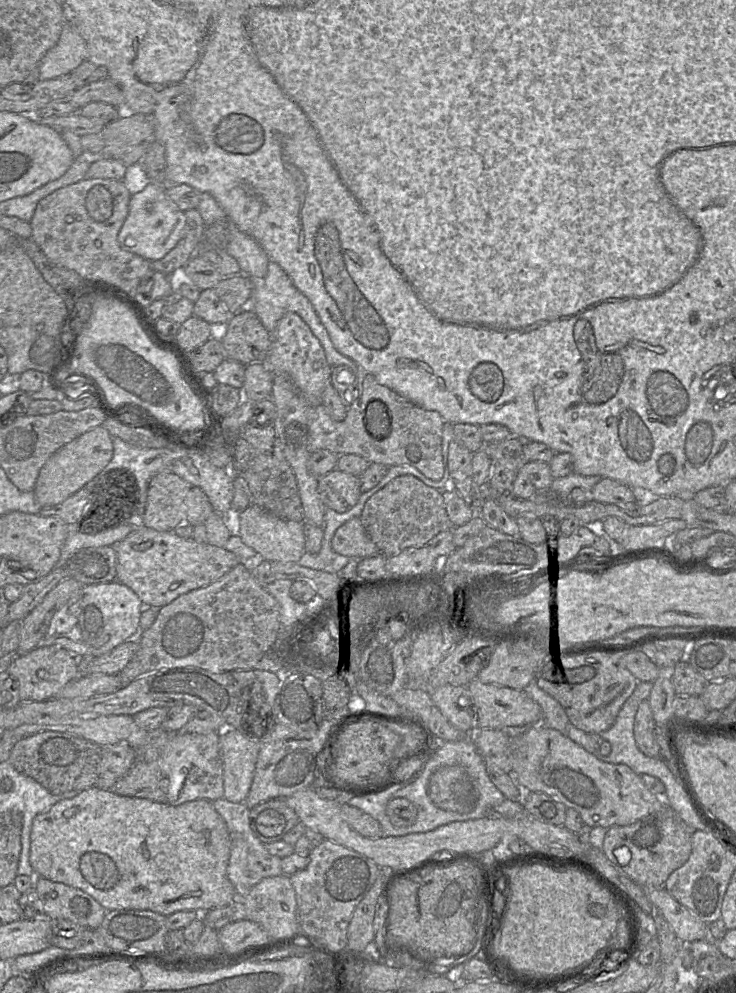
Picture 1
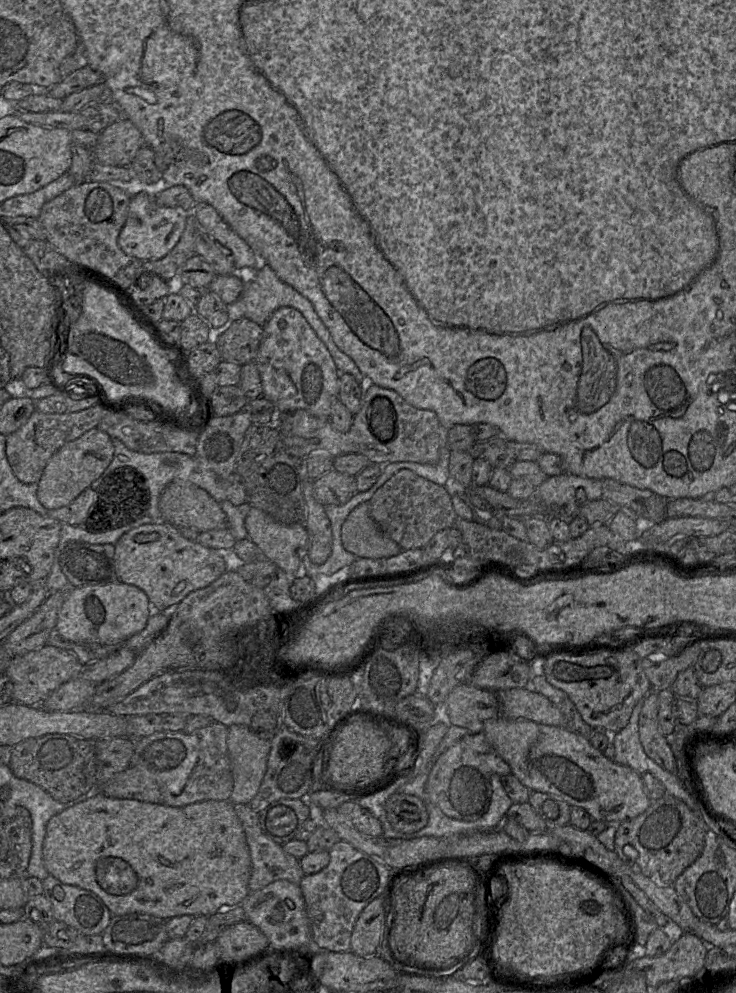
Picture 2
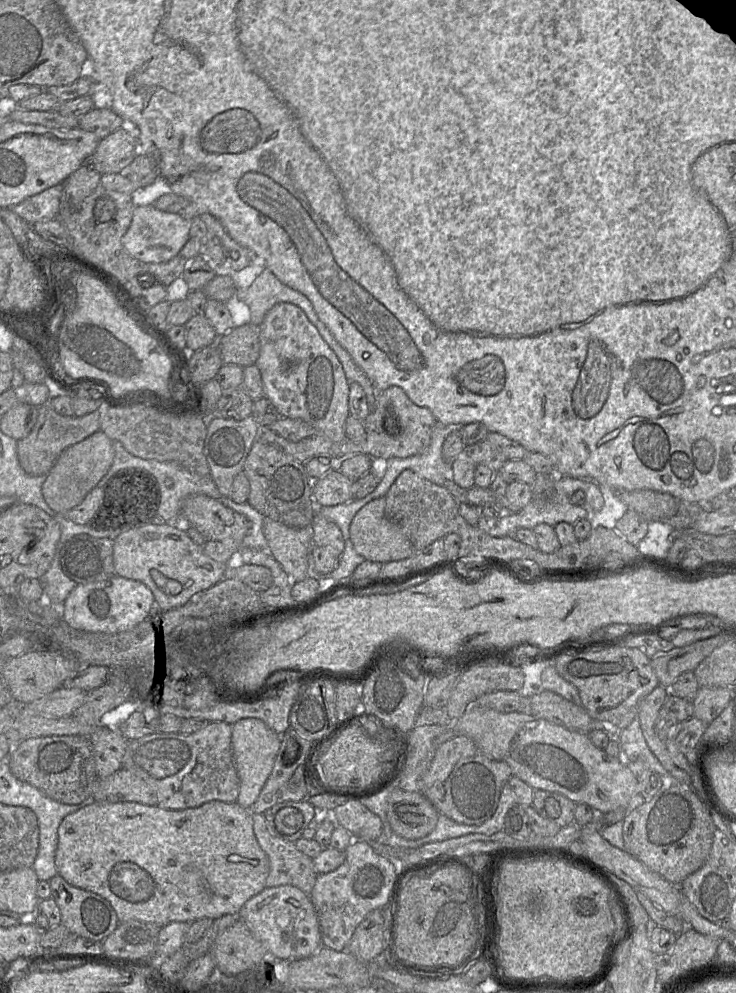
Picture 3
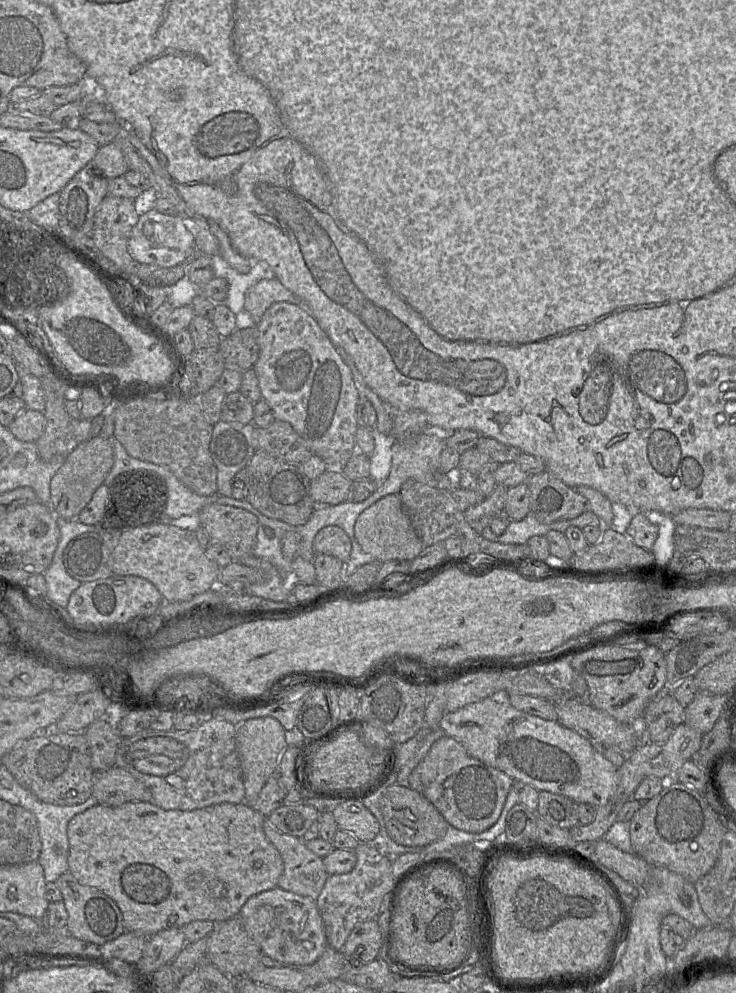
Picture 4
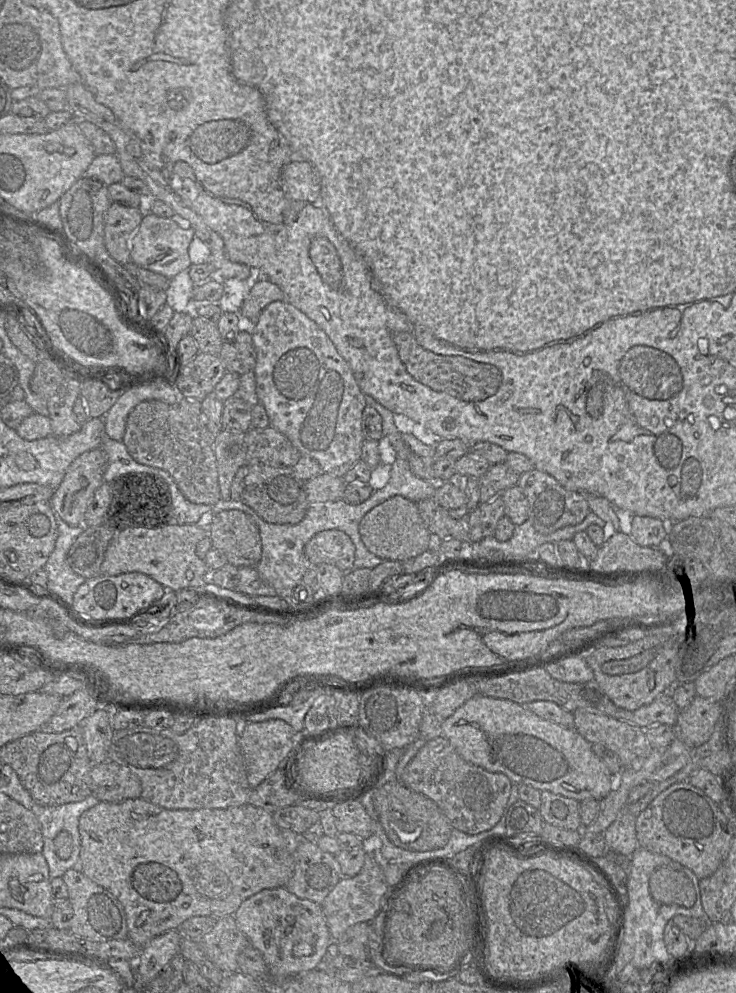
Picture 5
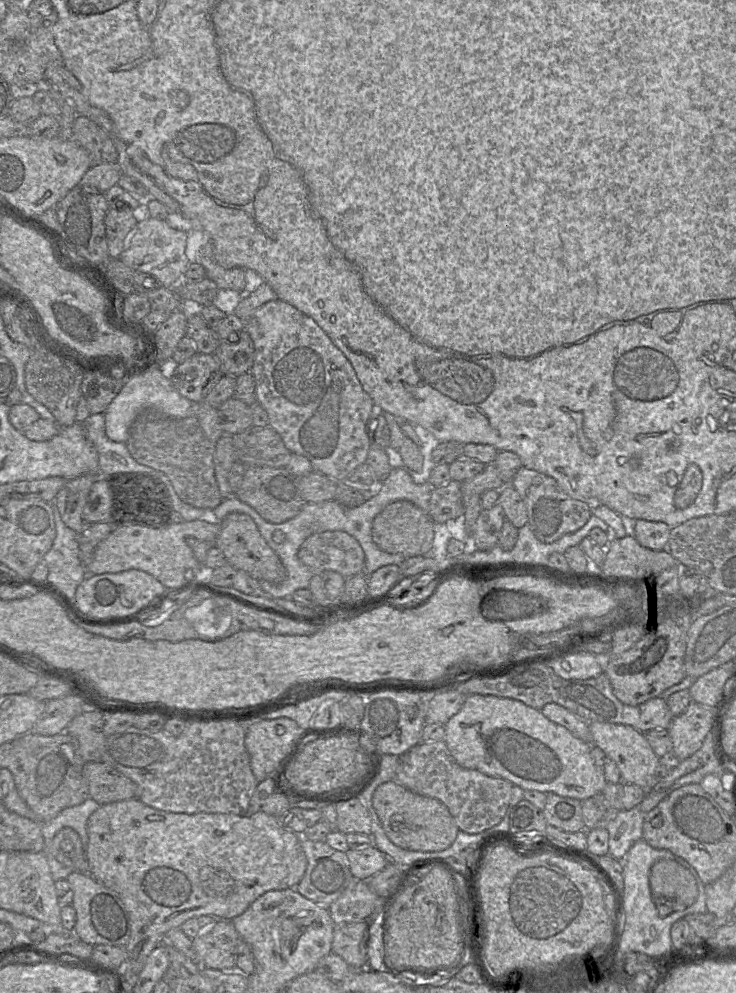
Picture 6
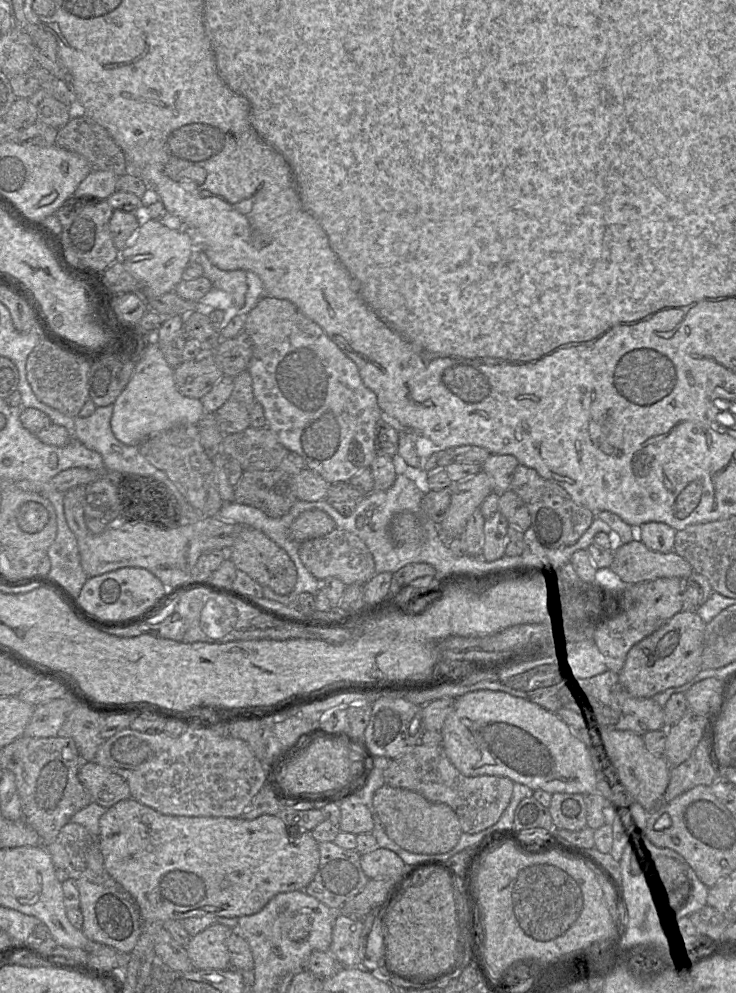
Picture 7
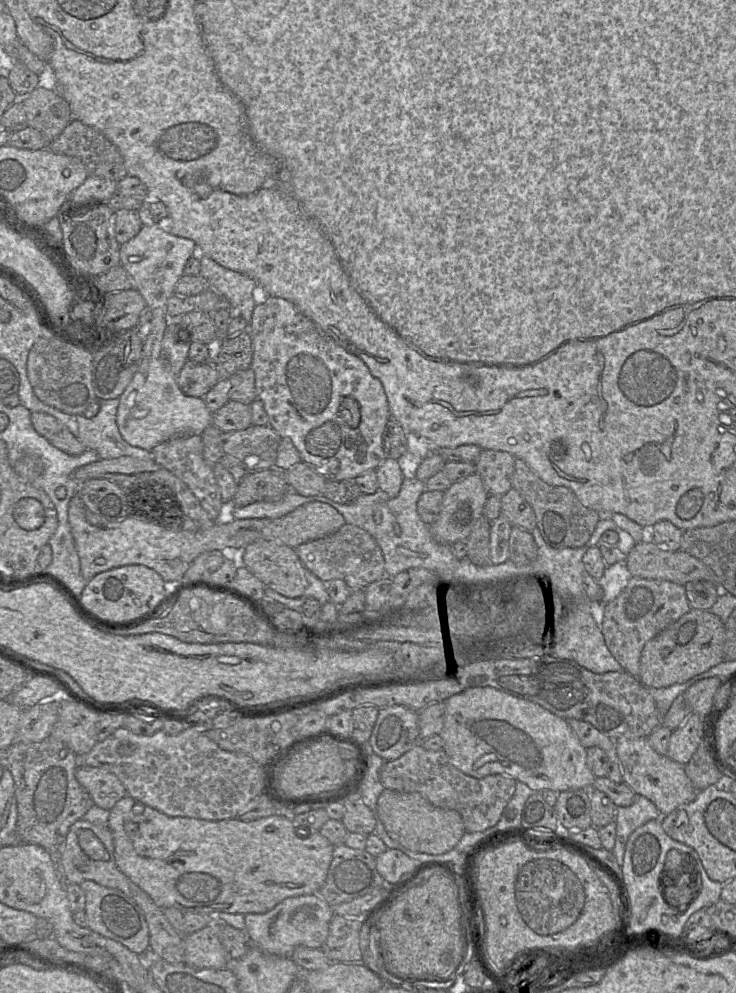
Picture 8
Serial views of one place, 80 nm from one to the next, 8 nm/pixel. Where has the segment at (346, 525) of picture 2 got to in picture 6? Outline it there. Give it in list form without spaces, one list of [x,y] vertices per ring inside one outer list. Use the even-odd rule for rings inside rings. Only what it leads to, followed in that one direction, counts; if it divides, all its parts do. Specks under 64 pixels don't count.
[[[407,500],[388,504],[373,520],[372,540],[384,552],[402,554],[404,557],[435,555],[440,532],[430,516]]]

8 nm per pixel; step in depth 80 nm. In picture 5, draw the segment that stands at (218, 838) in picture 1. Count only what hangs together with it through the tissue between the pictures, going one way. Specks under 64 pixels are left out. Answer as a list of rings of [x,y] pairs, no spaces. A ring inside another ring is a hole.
[[[141,797],[119,803],[100,801],[81,814],[78,830],[81,840],[79,864],[78,868],[72,869],[79,869],[87,878],[118,899],[125,910],[128,938],[140,949],[143,949],[155,937],[169,930],[178,930],[182,923],[192,917],[208,916],[218,920],[234,915],[240,905],[254,894],[264,889],[284,887],[293,875],[295,867],[294,858],[272,814],[249,803],[228,808],[166,809]]]

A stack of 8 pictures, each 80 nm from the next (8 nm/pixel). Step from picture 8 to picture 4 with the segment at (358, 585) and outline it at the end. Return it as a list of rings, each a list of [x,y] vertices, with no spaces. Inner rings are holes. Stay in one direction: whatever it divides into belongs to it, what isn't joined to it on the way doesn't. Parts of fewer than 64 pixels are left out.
[[[330,525],[322,528],[313,543],[315,554],[327,554],[346,563],[351,554],[352,544],[348,535],[338,526]]]

